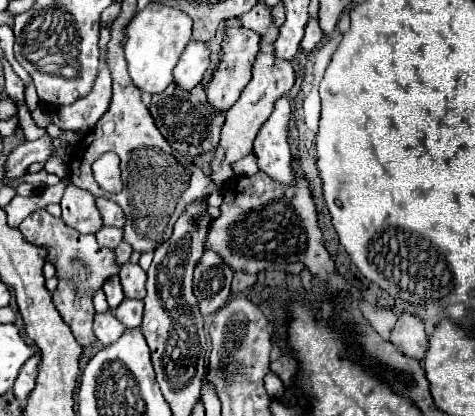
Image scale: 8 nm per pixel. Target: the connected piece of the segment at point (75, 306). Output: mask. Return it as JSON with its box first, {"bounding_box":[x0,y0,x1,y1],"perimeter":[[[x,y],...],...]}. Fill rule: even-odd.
{"bounding_box":[18,210,120,346],"perimeter":[[[36,210],[34,214],[30,214],[20,226],[18,230],[22,232],[22,236],[40,248],[46,248],[48,256],[46,262],[52,262],[56,268],[56,278],[58,278],[58,288],[52,294],[52,302],[56,306],[56,310],[60,312],[60,316],[64,318],[64,322],[70,326],[72,334],[76,336],[76,340],[82,346],[92,346],[96,342],[92,324],[94,324],[94,292],[98,292],[102,288],[102,284],[120,272],[120,264],[116,262],[116,254],[114,250],[110,252],[110,248],[102,248],[96,242],[94,234],[80,234],[72,228],[68,228],[60,218],[54,218],[52,214],[48,214],[48,210]]]}

